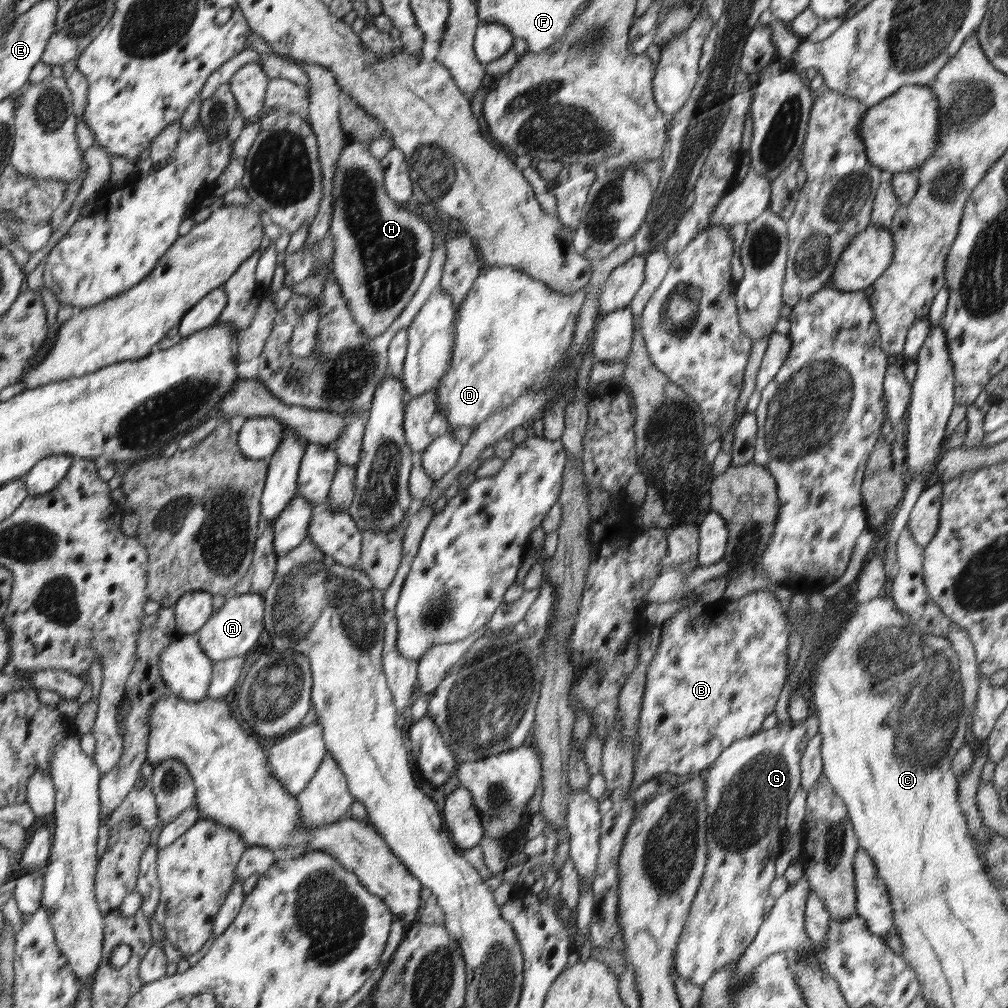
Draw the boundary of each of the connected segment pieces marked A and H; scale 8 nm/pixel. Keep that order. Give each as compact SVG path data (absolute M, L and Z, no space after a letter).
M258 593L228 597L222 608L218 609L207 624L195 634L199 638L200 646L212 660L223 661L240 657L242 654L246 655L246 652L254 646L254 642L258 640L264 628L262 614L266 614L266 602L262 602L262 596L258 596Z
M366 140L346 141L342 147L331 180L332 218L328 232L335 239L334 260L329 268L335 274L335 281L348 302L348 308L359 324L361 333L370 337L370 342L394 324L407 306L408 301L418 292L426 276L428 262L434 248L434 232L428 220L420 220L410 212L398 208L398 204L386 196L385 170L381 162L373 157Z

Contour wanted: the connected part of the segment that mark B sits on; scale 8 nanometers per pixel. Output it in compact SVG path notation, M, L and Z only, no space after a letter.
M692 590L685 594L680 600L690 600L688 607L680 609L674 617L666 617L661 628L661 639L659 640L659 647L657 655L652 659L648 667L648 675L646 675L646 689L644 690L643 705L641 708L641 715L639 718L638 734L636 735L636 749L633 764L633 781L631 782L632 790L637 789L643 782L655 778L657 774L664 774L664 772L671 772L680 776L688 774L689 772L699 772L706 770L715 760L720 756L720 753L728 748L733 742L739 738L753 735L755 732L761 730L762 722L766 720L774 712L776 701L779 694L782 692L786 683L786 677L790 673L789 669L789 629L786 625L786 618L784 618L783 607L781 602L776 602L774 593L770 591L756 591L737 600L728 600L728 610L730 610L730 624L708 624L708 622L698 622L700 616L704 616L706 604L701 600L696 601L698 593Z

